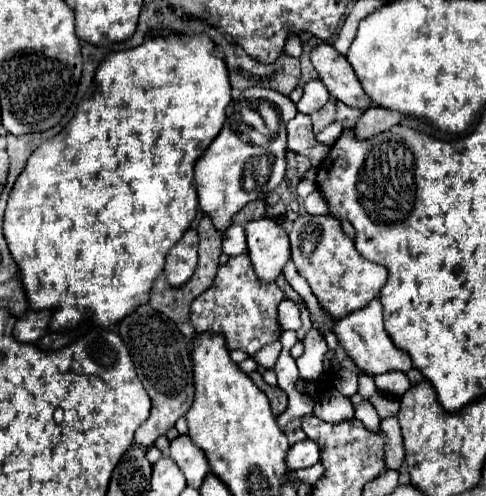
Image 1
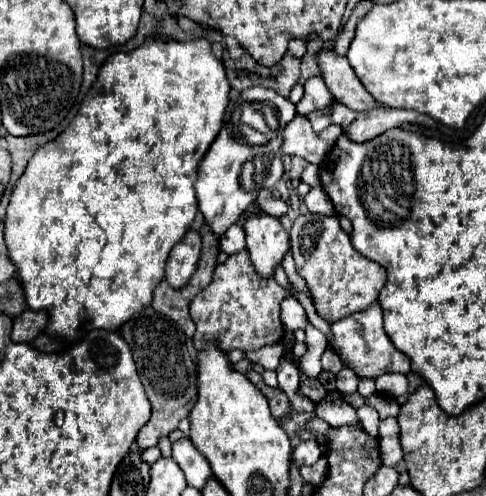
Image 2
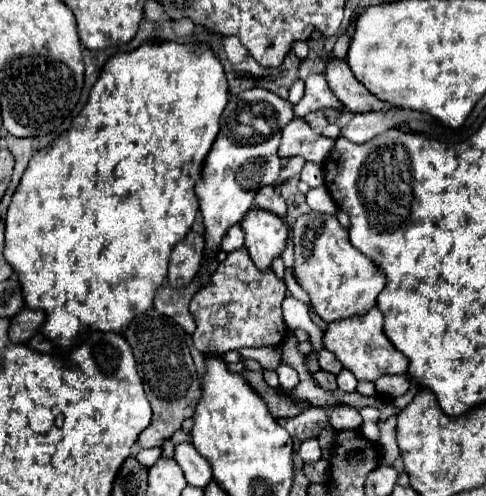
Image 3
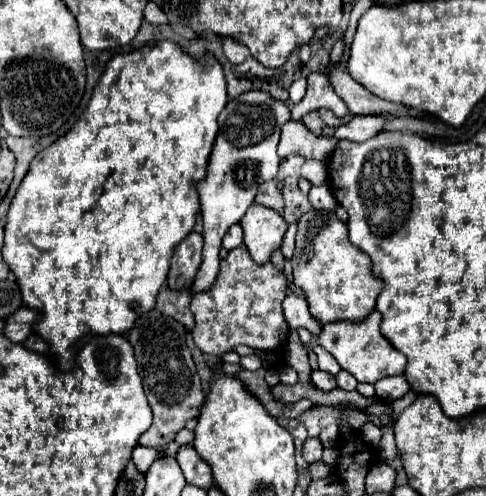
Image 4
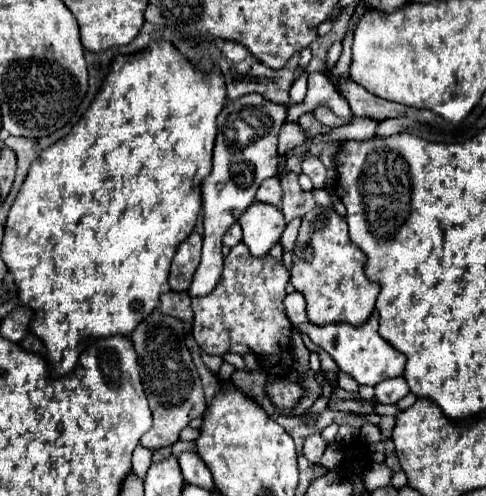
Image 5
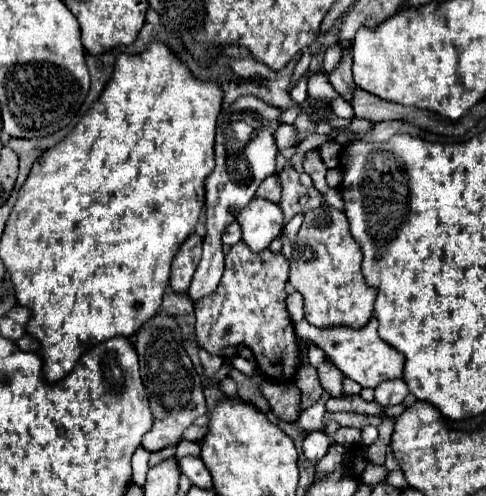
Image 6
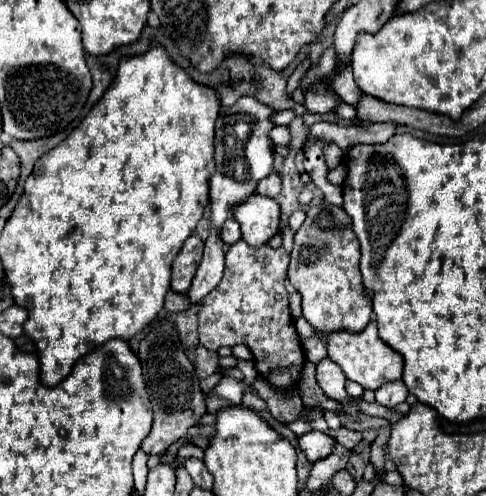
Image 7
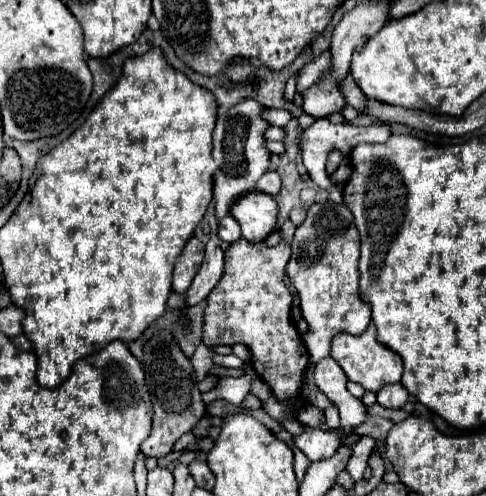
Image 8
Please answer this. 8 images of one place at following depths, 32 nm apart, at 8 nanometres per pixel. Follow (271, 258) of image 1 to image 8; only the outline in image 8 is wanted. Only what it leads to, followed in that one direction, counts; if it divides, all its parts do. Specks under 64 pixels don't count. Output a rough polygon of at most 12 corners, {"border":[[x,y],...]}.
{"border":[[248,192],[232,216],[248,242],[264,242],[278,220],[276,200]]}

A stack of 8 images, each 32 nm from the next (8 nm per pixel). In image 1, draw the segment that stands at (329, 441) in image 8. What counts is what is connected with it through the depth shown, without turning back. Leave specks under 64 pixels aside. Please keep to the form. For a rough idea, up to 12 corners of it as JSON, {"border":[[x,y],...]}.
{"border":[[312,440],[296,442],[286,456],[288,470],[310,468],[318,462]]}

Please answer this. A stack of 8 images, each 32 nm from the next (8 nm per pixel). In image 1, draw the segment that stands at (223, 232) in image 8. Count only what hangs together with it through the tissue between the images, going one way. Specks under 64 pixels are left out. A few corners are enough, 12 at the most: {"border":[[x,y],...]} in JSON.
{"border":[[242,226],[224,232],[222,250],[234,258],[246,252]]}

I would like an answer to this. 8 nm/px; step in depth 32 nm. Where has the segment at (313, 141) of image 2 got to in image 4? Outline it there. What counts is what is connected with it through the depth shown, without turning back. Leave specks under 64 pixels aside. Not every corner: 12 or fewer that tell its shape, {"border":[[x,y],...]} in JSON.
{"border":[[302,120],[282,128],[278,156],[324,160],[336,140],[312,134]]}

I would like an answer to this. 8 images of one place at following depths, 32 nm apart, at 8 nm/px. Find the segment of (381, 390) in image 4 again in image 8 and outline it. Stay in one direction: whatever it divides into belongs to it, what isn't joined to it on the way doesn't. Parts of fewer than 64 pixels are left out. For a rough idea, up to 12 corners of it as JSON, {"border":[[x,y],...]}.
{"border":[[400,382],[380,388],[380,406],[400,408],[408,390]]}

